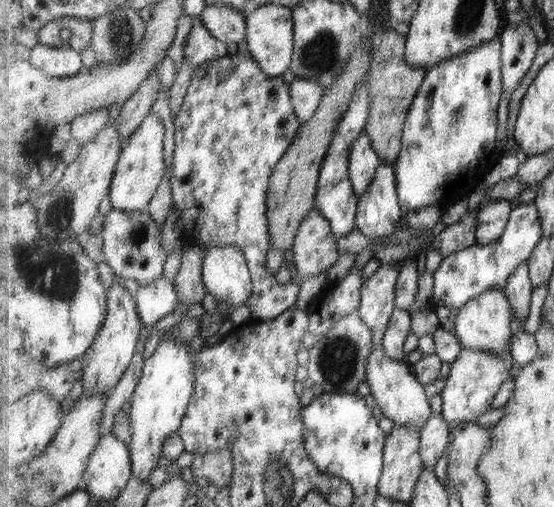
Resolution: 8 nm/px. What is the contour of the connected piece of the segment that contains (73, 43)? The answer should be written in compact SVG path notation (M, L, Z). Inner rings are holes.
M63 17L36 31L30 39L47 47L72 47L83 51L92 45L94 25L87 19Z

